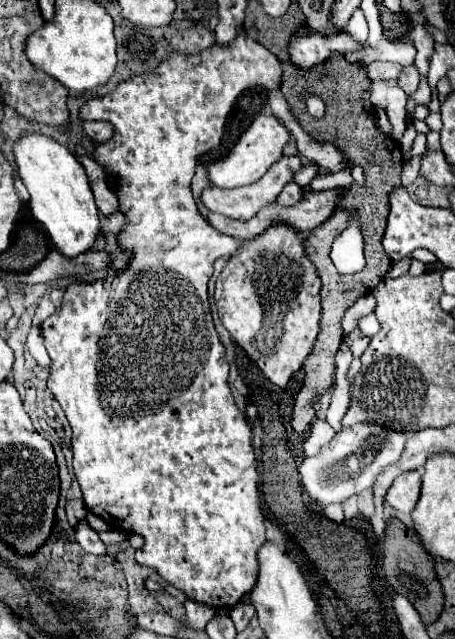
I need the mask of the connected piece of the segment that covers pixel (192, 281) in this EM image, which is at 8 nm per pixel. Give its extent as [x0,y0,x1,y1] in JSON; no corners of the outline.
[43,33,281,609]

